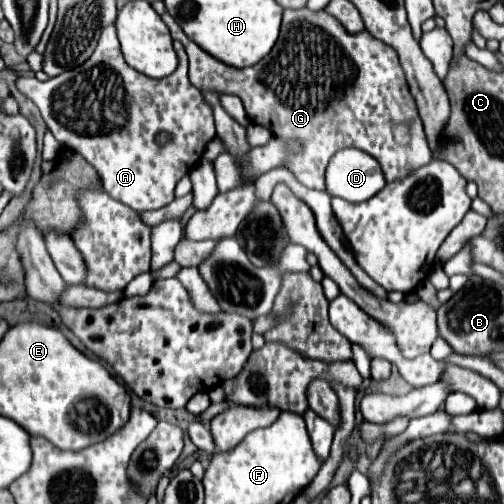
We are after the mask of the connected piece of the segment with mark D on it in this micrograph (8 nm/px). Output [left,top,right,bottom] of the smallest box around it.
[326,149,386,203]

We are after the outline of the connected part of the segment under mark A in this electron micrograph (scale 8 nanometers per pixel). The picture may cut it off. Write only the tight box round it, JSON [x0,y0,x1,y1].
[18,25,216,211]

